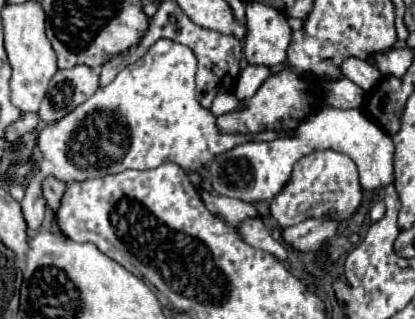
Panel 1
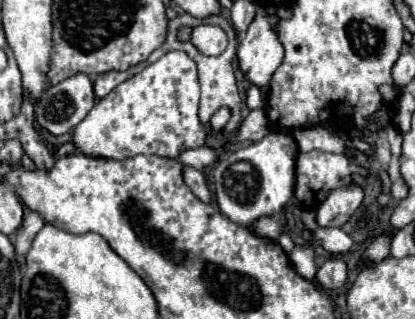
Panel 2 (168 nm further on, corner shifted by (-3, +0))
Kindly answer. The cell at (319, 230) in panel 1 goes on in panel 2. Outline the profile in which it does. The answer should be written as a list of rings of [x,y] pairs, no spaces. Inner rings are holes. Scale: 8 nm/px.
[[[355,183],[347,189],[335,189],[319,205],[315,213],[315,223],[319,227],[343,227],[357,211],[361,201],[363,201],[363,191]]]

